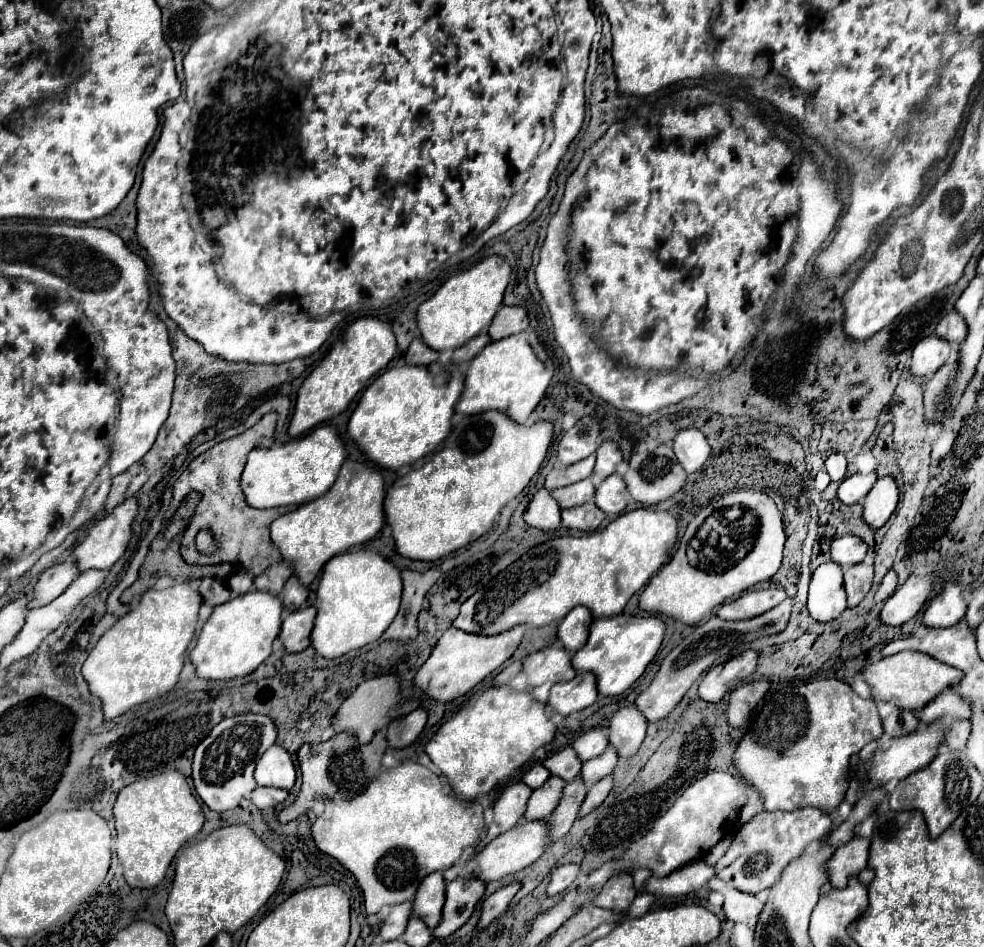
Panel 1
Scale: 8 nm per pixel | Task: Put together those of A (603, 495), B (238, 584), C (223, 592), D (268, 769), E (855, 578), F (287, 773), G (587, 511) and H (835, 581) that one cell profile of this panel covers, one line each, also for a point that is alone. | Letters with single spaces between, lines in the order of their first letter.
A
B
C
D F
E
G
H

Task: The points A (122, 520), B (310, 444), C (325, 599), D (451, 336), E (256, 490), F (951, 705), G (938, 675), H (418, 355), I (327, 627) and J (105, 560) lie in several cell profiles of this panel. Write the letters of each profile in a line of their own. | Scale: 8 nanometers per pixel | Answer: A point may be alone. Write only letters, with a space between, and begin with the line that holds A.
A J
B E
C I
D
F
G
H

